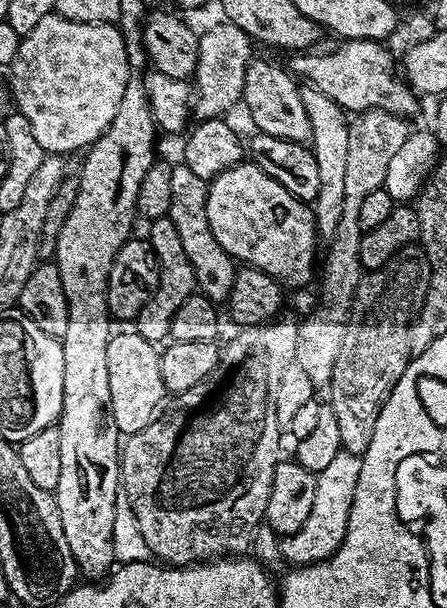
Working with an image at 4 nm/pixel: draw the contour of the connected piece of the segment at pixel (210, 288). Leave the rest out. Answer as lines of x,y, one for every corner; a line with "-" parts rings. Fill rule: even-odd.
184,162
173,164
171,170
171,210
168,220
175,222
175,230
183,241
183,250
191,262
191,270
195,270
197,288
200,295
214,302
228,301
233,283
239,271
233,257
215,242
215,234
211,234
211,222
207,222
207,194
209,185
199,174
194,174

